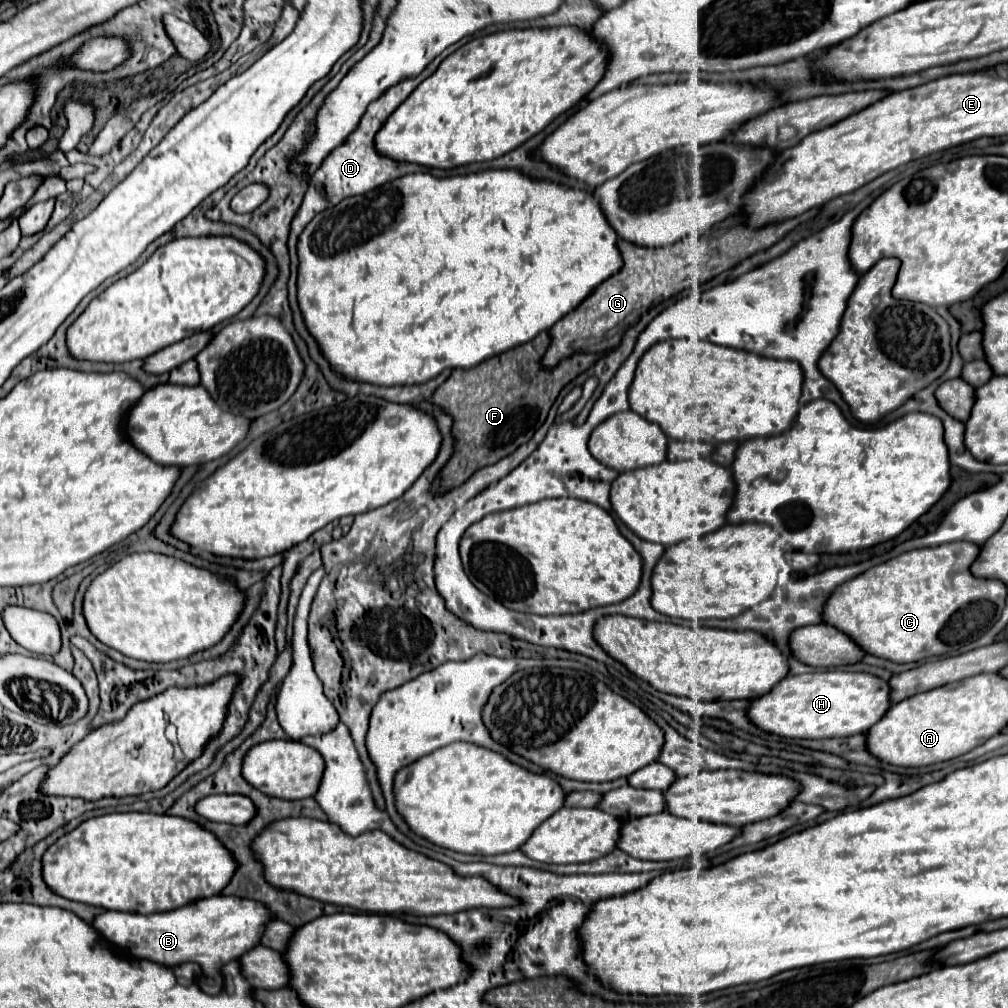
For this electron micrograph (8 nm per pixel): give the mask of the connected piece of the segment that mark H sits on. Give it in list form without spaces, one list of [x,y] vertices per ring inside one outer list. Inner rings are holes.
[[[844,669],[785,676],[771,692],[751,700],[747,718],[761,730],[781,738],[839,738],[865,734],[889,708],[887,682]]]

